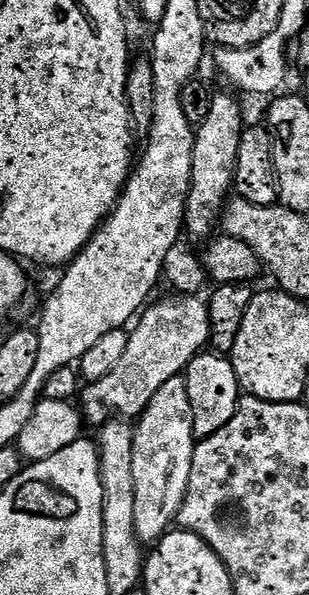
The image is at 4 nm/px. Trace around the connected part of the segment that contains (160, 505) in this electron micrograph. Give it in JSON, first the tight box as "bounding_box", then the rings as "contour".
{"bounding_box":[134,376,197,543],"contour":[[[183,376],[169,379],[168,382],[162,383],[162,388],[156,392],[154,399],[150,399],[150,403],[146,407],[146,411],[141,413],[135,422],[134,428],[134,489],[136,491],[136,530],[140,532],[140,540],[144,543],[155,543],[173,528],[174,522],[179,518],[180,508],[186,499],[186,491],[190,483],[190,471],[192,470],[192,456],[196,450],[197,442],[194,440],[194,423],[192,422],[192,412],[190,411],[190,395],[188,388],[184,382]]]}

